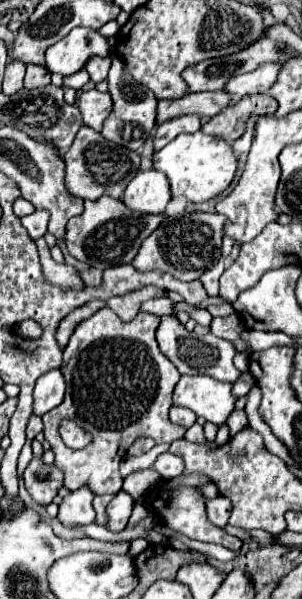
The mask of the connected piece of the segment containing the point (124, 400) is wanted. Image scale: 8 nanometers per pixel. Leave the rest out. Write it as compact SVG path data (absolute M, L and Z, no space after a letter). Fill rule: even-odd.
M109 307L99 309L93 317L85 319L75 327L75 333L71 341L79 341L77 349L69 359L65 359L61 373L67 381L67 393L59 407L47 411L43 415L43 433L45 439L51 443L51 451L55 453L55 467L63 471L65 475L65 487L77 489L81 485L89 485L97 495L103 493L117 493L123 485L123 477L119 475L119 463L127 449L139 439L139 437L151 437L157 445L161 443L173 443L177 439L183 439L185 427L171 423L169 419L169 407L171 407L171 393L179 381L177 367L161 353L155 341L155 329L157 329L157 315L151 313L139 313L133 321L123 323ZM63 419L79 419L79 425L91 433L91 443L83 449L69 449L59 433L59 425Z

